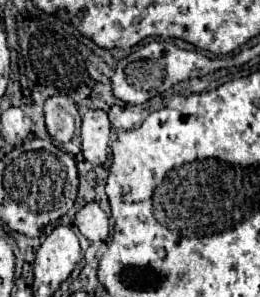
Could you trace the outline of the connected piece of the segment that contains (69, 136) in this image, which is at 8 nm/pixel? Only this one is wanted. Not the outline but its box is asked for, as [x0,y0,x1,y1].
[44,96,77,144]

